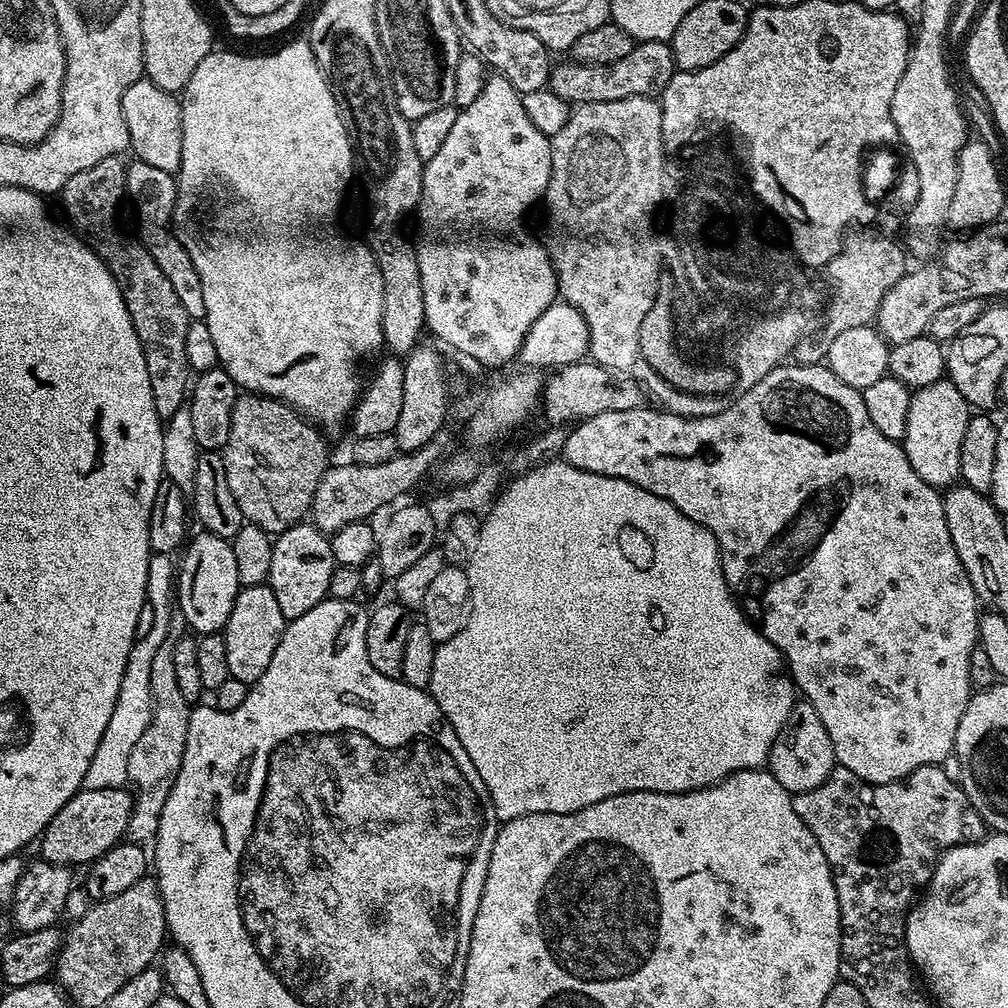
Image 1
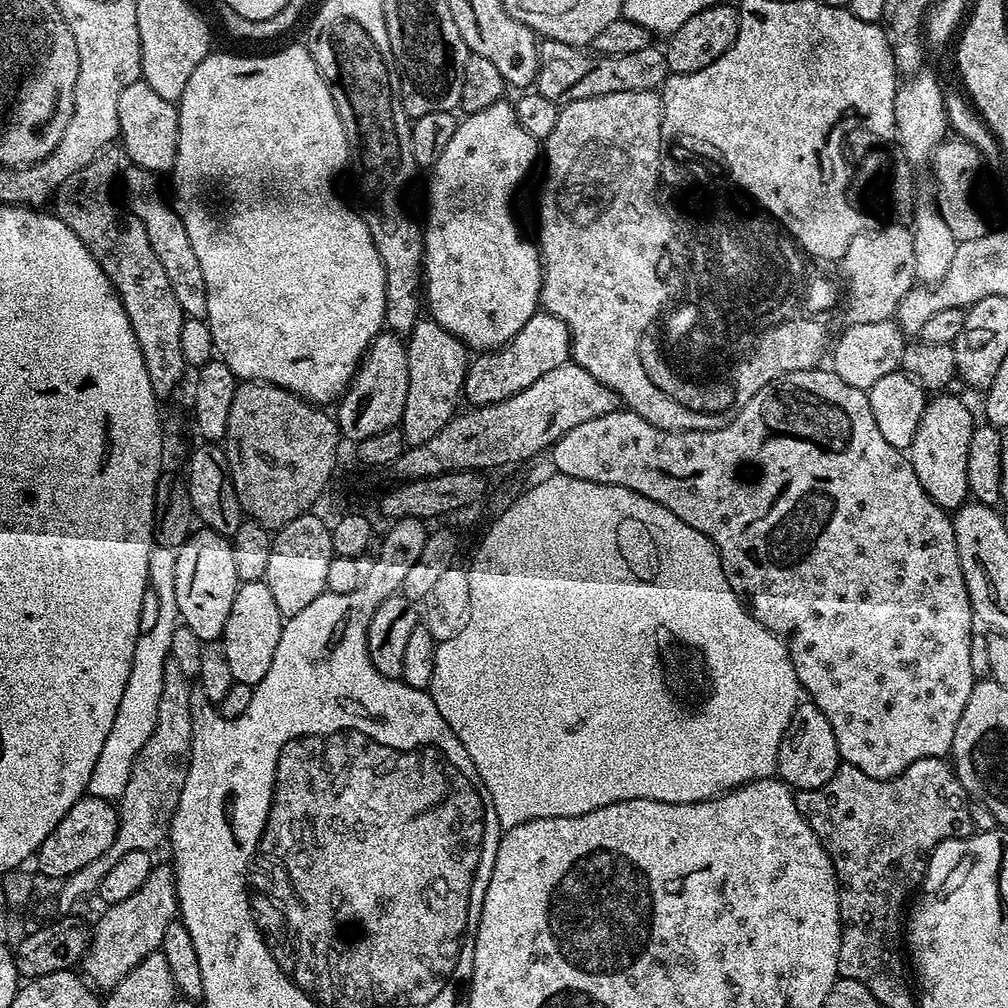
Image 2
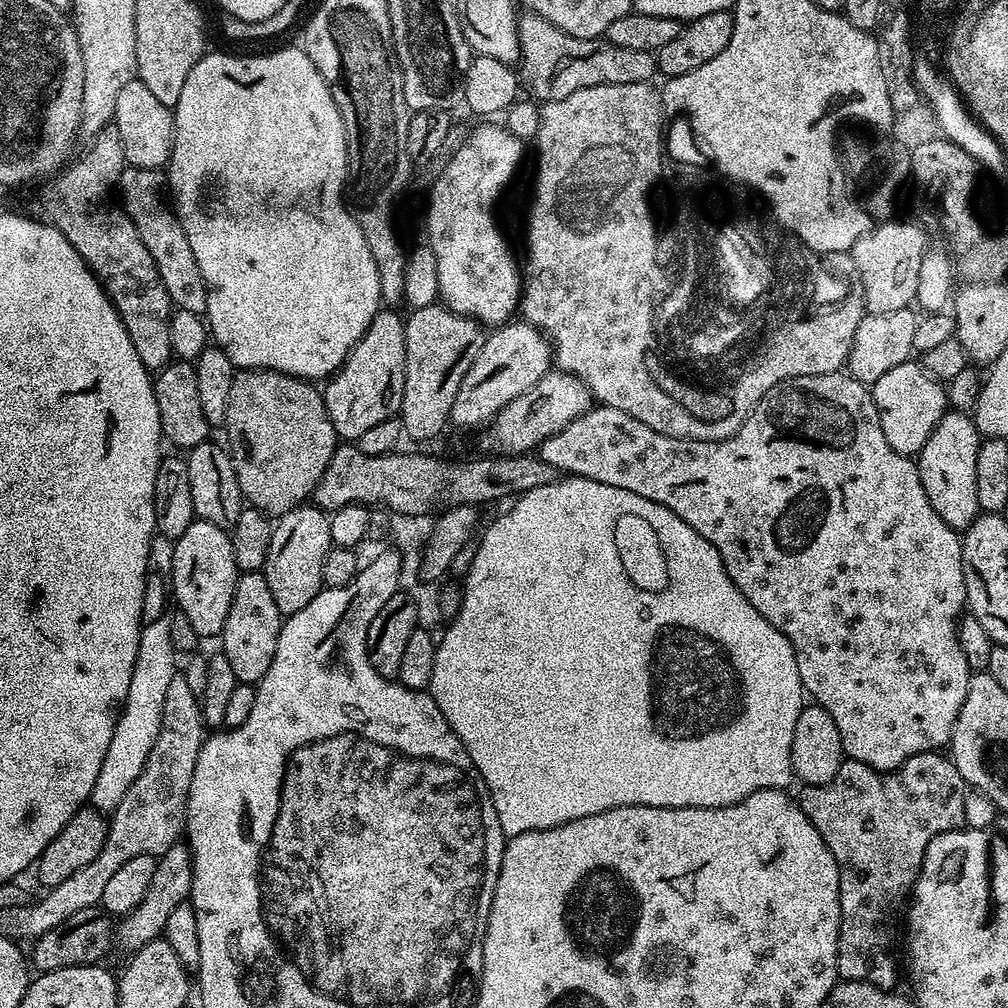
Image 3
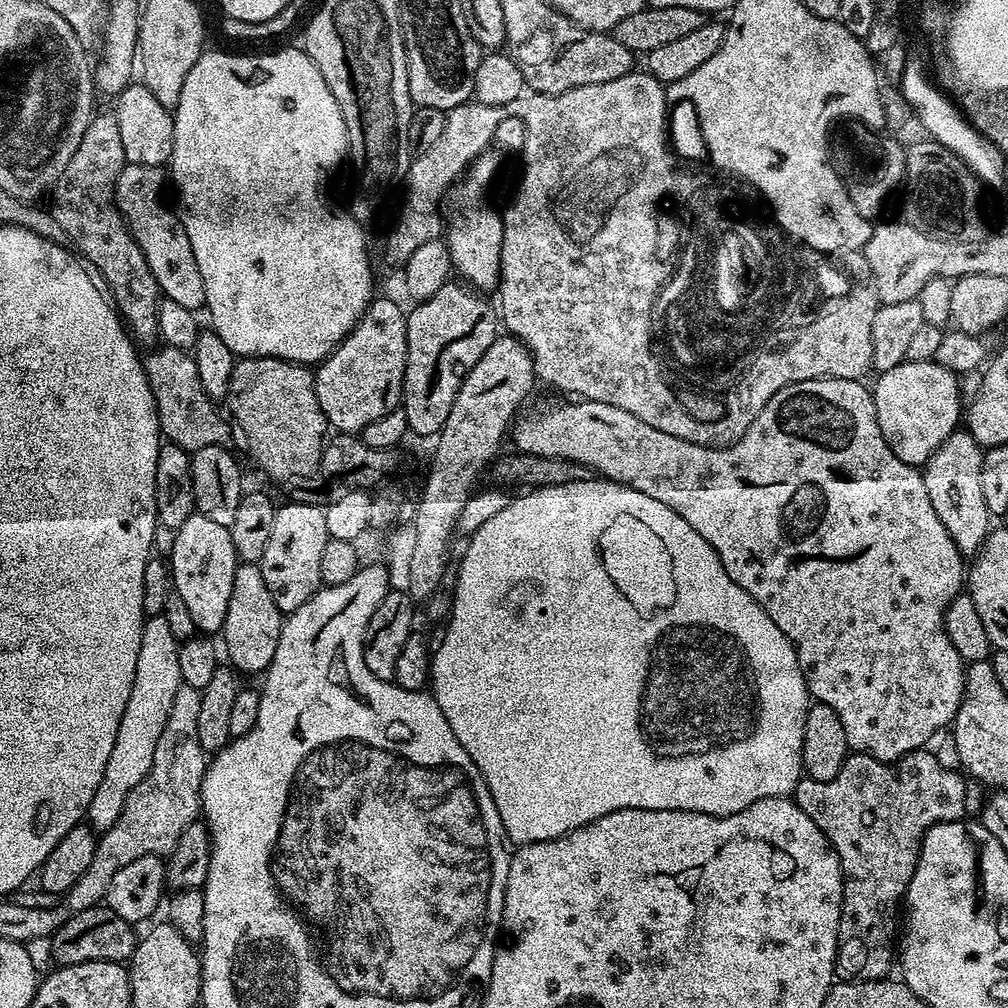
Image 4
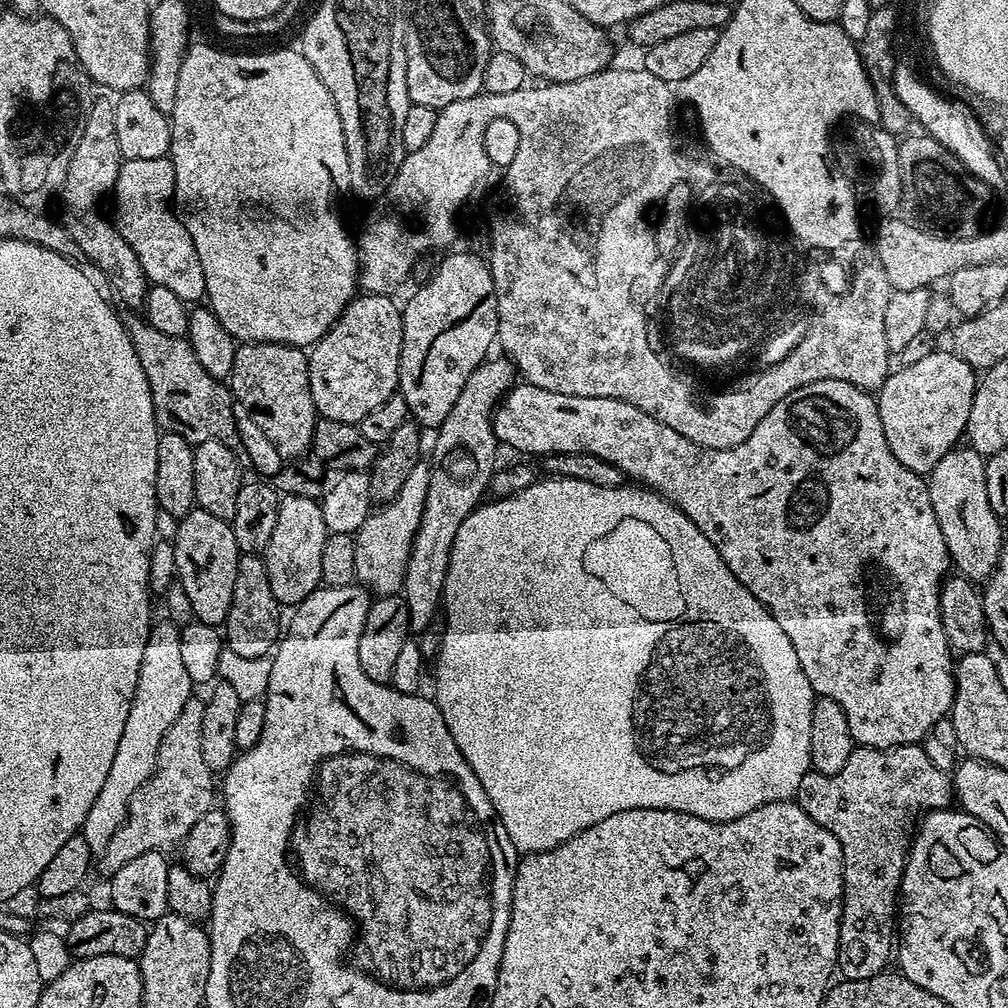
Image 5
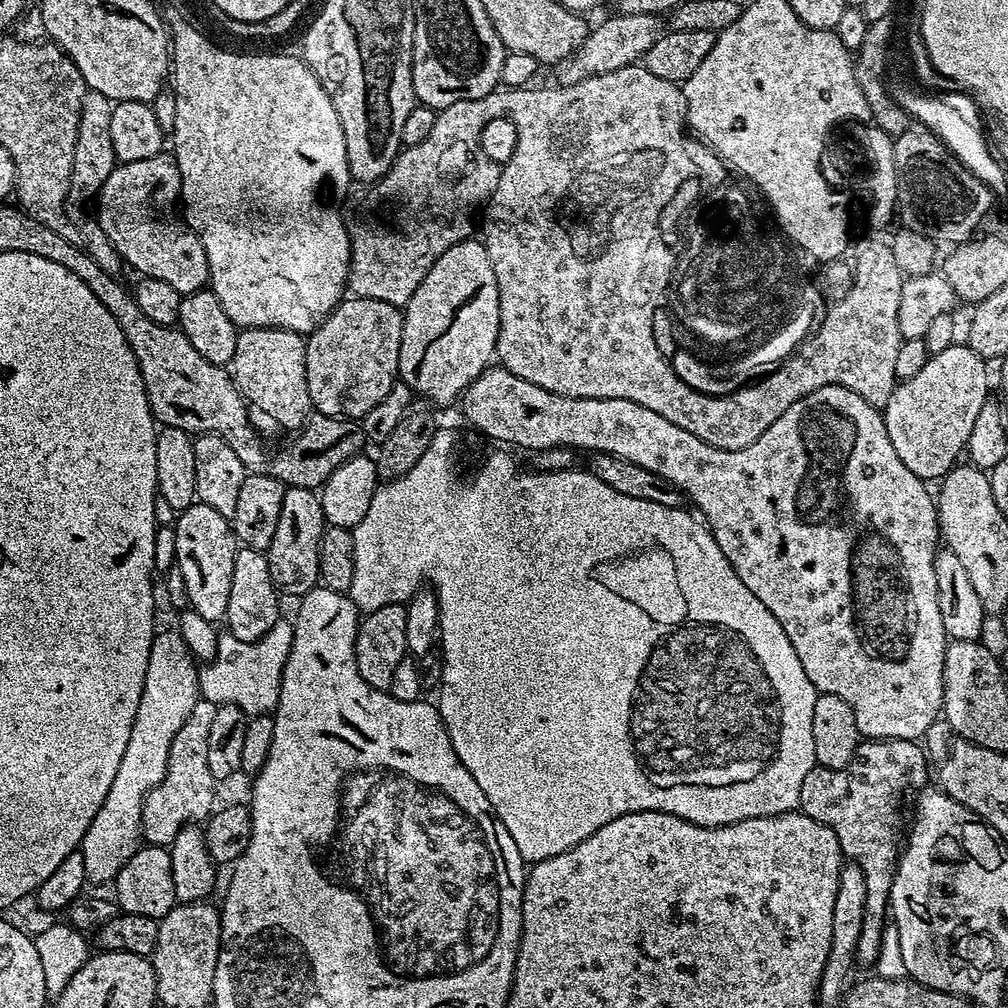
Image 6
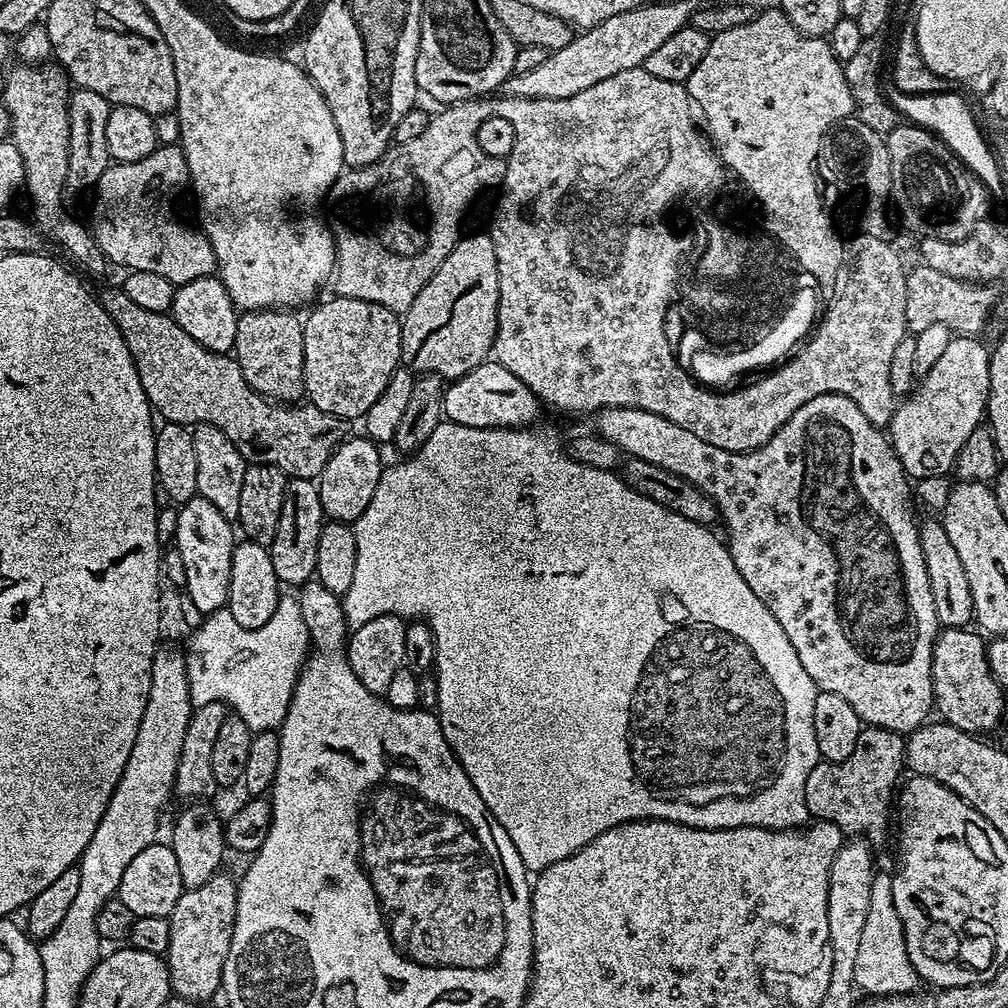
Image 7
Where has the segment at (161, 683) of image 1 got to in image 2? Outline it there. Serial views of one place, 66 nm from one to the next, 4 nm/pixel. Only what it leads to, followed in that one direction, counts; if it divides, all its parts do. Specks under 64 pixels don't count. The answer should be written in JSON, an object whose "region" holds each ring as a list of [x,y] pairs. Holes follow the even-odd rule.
{"region":[[[168,659],[162,674],[162,698],[158,698],[158,722],[154,726],[154,734],[142,746],[138,758],[134,762],[134,770],[130,770],[130,782],[126,782],[126,790],[118,801],[118,834],[114,834],[114,842],[102,858],[94,858],[82,870],[65,876],[59,885],[60,893],[56,896],[56,904],[60,910],[72,910],[79,900],[88,895],[99,893],[102,878],[107,871],[125,854],[134,854],[134,850],[152,852],[168,838],[168,827],[172,821],[174,810],[178,806],[178,798],[182,794],[182,786],[186,782],[186,774],[190,766],[192,753],[192,688],[190,678],[178,668],[178,662]]]}

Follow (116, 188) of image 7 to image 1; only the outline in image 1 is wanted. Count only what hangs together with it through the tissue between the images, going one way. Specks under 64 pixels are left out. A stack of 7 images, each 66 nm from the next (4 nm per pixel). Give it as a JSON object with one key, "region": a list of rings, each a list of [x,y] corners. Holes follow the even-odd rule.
{"region":[[[133,159],[131,163],[124,170],[124,196],[127,203],[128,200],[132,203],[136,224],[140,227],[138,239],[146,246],[154,262],[158,262],[158,270],[162,270],[162,274],[170,278],[170,286],[174,286],[174,294],[178,294],[178,302],[182,302],[189,321],[203,320],[206,314],[206,301],[202,298],[202,278],[198,278],[198,270],[194,270],[194,262],[186,246],[170,223],[172,208],[176,204],[175,175],[166,170],[157,170],[141,160]]]}

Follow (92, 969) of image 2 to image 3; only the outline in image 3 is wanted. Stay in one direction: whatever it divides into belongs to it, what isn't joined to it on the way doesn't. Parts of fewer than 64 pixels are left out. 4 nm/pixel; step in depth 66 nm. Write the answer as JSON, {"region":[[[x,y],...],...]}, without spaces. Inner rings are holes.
{"region":[[[184,842],[170,846],[163,856],[159,857],[154,870],[154,878],[150,890],[146,890],[146,898],[134,906],[128,915],[123,917],[118,924],[118,944],[125,948],[125,953],[137,952],[146,942],[161,939],[166,918],[170,918],[174,906],[185,903],[192,895],[192,853]]]}

